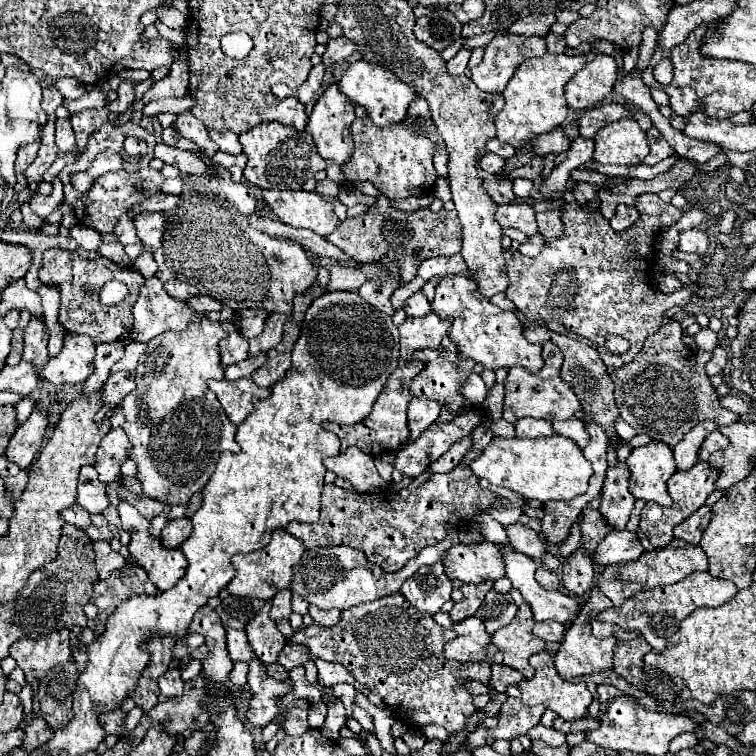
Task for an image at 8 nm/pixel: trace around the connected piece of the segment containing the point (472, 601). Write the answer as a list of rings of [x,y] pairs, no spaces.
[[[480,582],[480,584],[462,584],[462,594],[464,594],[464,600],[454,604],[452,612],[450,612],[450,618],[452,622],[462,622],[464,618],[468,616],[474,616],[474,612],[478,610],[478,606],[482,604],[486,592],[492,588],[492,582]]]

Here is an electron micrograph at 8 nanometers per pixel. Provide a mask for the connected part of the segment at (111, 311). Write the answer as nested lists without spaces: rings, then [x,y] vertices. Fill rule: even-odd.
[[[50,248],[50,250],[44,252],[44,258],[42,258],[40,280],[44,284],[50,284],[50,286],[52,286],[52,280],[58,282],[60,296],[62,296],[58,322],[66,328],[66,332],[86,334],[96,344],[102,344],[102,342],[114,342],[114,340],[122,338],[122,334],[132,330],[132,312],[130,312],[130,308],[136,302],[140,284],[144,284],[144,278],[138,274],[138,270],[122,268],[122,266],[118,266],[118,264],[106,260],[106,258],[84,260],[76,252],[62,250],[62,248]],[[108,280],[122,280],[130,290],[128,298],[124,298],[122,302],[118,302],[114,306],[100,304],[98,302],[98,292]],[[86,286],[90,286],[92,290],[86,290]]]

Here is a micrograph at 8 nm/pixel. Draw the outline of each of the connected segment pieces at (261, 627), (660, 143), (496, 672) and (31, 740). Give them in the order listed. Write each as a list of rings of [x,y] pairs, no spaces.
[[[266,602],[264,610],[256,614],[254,620],[248,622],[246,626],[246,634],[248,634],[248,642],[254,650],[254,654],[264,662],[264,664],[272,664],[276,662],[276,656],[282,652],[282,648],[286,646],[286,638],[278,632],[276,622],[270,620],[268,616],[270,610],[270,602]]]
[[[654,126],[646,134],[648,134],[648,146],[650,146],[650,154],[644,158],[646,166],[654,166],[660,160],[664,160],[664,158],[668,158],[668,156],[674,154],[672,146],[664,140],[664,136]]]
[[[496,662],[492,664],[490,684],[492,684],[500,694],[504,694],[510,684],[518,684],[520,680],[522,680],[522,674],[516,672],[516,670],[512,670],[510,666],[506,666],[506,664],[496,664]]]
[[[32,714],[32,720],[30,720],[28,726],[24,728],[24,732],[26,732],[26,738],[24,738],[24,742],[22,742],[22,748],[26,748],[28,752],[32,752],[32,750],[38,748],[40,744],[48,742],[50,736],[52,736],[50,728],[44,724],[44,718],[40,718],[40,716],[36,716],[36,714]]]

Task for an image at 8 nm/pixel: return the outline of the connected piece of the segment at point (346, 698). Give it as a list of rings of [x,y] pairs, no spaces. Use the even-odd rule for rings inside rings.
[[[336,684],[332,690],[334,690],[334,694],[344,702],[344,706],[346,706],[346,716],[352,716],[352,704],[354,704],[354,698],[356,698],[354,688],[352,688],[350,684]]]

